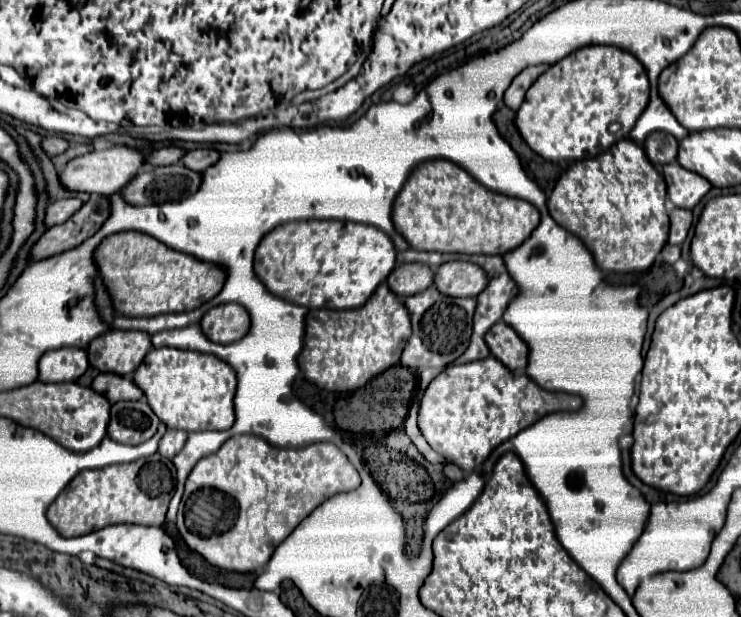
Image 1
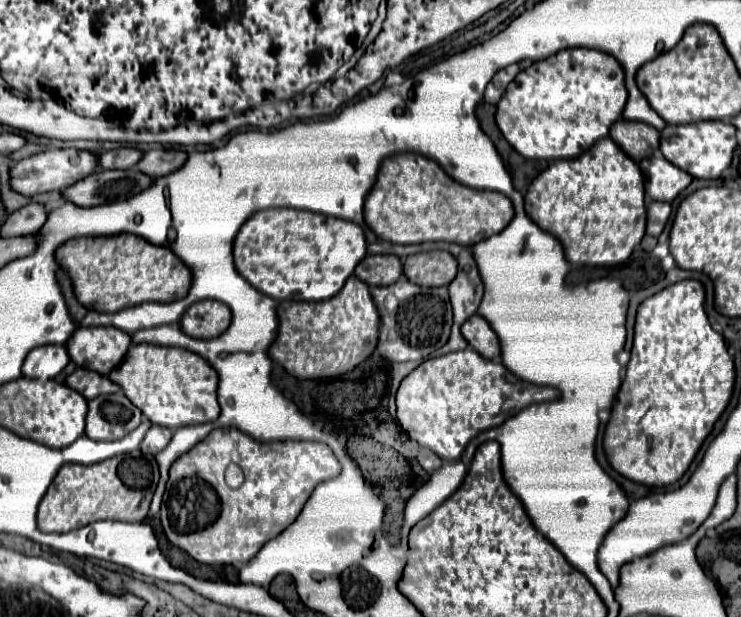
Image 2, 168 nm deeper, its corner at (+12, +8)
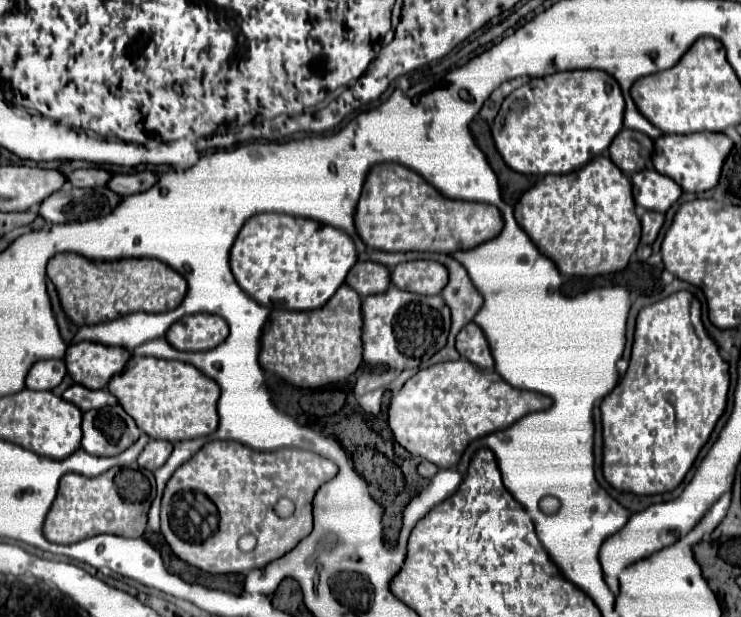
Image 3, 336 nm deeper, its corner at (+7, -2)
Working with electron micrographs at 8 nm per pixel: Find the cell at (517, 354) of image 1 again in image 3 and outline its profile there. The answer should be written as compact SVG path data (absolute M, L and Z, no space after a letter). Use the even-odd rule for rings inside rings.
M467 323L459 331L455 347L457 347L457 351L459 351L461 357L465 357L467 361L471 361L479 369L491 369L493 367L493 357L491 357L487 339L485 339L483 331L475 323Z

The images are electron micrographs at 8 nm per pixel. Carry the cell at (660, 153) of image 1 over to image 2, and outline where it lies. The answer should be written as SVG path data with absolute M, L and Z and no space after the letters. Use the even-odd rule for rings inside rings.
M616 121L610 129L610 137L634 159L642 161L658 155L660 133L652 129L652 125L644 125L642 121Z

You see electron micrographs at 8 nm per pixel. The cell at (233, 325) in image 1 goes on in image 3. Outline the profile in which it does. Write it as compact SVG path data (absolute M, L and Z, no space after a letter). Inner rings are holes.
M199 313L185 315L175 321L165 333L165 339L179 351L207 351L223 343L227 335L229 327L225 319L209 313Z

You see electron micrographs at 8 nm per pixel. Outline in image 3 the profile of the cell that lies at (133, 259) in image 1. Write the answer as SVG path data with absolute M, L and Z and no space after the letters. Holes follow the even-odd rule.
M61 253L49 259L47 277L53 281L61 307L77 327L113 321L127 313L163 313L177 309L187 293L185 279L169 265L157 259L121 259L89 261L81 255Z

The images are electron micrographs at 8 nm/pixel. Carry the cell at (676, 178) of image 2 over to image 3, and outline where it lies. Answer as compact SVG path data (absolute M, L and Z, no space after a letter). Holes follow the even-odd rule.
M645 169L631 175L633 185L633 199L635 205L647 211L665 213L681 195L681 187L673 183L673 179L659 175L653 169Z

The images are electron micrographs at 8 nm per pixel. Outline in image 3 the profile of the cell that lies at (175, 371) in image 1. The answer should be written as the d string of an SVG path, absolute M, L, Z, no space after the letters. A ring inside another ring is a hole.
M135 357L133 367L109 381L109 391L151 439L183 441L215 433L217 429L217 383L183 361Z

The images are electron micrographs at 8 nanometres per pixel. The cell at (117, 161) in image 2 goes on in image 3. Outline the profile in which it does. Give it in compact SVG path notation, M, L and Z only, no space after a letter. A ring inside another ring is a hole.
M77 169L65 175L67 183L71 183L73 187L81 187L81 189L89 189L89 187L97 187L97 185L105 185L109 181L109 173L103 169Z

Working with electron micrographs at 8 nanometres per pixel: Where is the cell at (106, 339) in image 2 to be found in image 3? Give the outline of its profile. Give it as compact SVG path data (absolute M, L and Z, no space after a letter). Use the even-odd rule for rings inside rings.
M75 343L65 353L65 367L69 377L89 389L103 389L109 379L123 371L129 353L121 347L107 347L101 343Z

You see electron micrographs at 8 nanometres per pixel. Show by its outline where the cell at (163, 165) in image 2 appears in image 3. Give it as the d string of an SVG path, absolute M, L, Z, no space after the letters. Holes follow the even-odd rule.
M135 171L135 173L123 173L123 175L113 175L107 181L107 187L111 191L115 191L117 195L125 197L131 193L141 193L147 187L153 185L153 181L157 181L157 177L151 171Z

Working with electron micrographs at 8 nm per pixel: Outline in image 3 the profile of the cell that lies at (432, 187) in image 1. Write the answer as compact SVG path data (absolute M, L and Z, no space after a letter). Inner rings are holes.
M381 163L367 173L355 209L355 227L363 243L379 251L455 253L493 239L503 229L503 219L495 205L447 199L415 171Z

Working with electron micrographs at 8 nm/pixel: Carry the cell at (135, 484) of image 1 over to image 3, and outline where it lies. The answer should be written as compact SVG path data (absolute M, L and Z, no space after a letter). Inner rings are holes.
M119 467L109 469L107 473L99 477L83 477L77 473L67 473L59 481L57 497L47 513L43 533L45 539L59 545L71 545L77 541L83 541L87 537L95 537L99 533L113 533L121 537L141 537L147 527L147 511L149 511L149 499L141 503L127 503L113 483L115 473Z

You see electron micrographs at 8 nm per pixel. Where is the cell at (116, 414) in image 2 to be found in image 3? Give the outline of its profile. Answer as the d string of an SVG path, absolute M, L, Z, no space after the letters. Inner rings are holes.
M121 405L83 413L81 447L95 457L113 457L139 439L141 431Z

